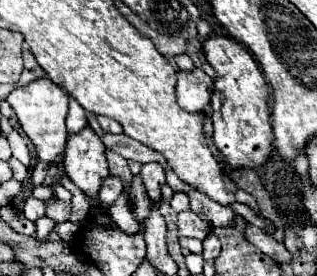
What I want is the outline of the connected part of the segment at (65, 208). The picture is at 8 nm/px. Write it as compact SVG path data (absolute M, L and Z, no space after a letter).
M55 201L53 205L47 207L47 217L51 217L55 223L67 221L69 213L71 213L71 203L69 201Z

